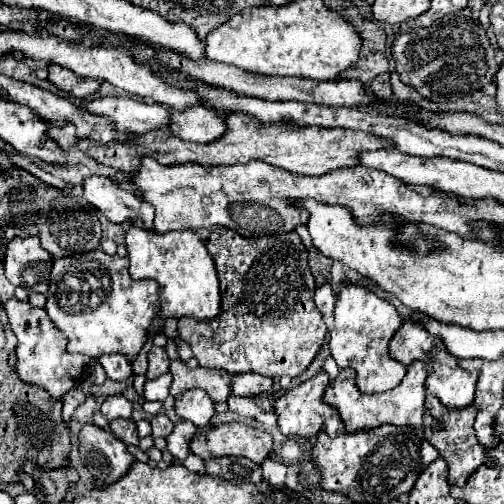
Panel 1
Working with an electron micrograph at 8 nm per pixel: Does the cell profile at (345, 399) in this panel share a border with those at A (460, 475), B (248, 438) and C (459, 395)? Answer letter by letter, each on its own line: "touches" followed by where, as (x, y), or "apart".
A: touches (427, 410)
B: apart
C: touches (425, 369)

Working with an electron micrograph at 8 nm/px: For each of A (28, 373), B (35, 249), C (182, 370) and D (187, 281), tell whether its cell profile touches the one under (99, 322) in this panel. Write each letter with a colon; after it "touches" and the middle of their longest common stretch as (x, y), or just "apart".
A: touches (66, 337)
B: touches (49, 277)
C: apart
D: touches (145, 278)

